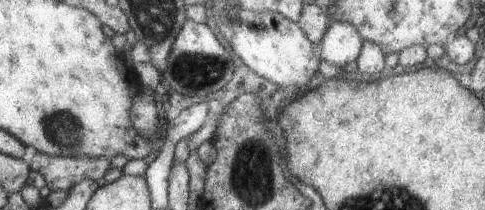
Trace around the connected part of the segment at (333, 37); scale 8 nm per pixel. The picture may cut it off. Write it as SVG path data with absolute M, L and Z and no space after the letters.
M346 20L332 21L323 40L323 58L342 67L358 61L364 48L365 38L356 24Z

